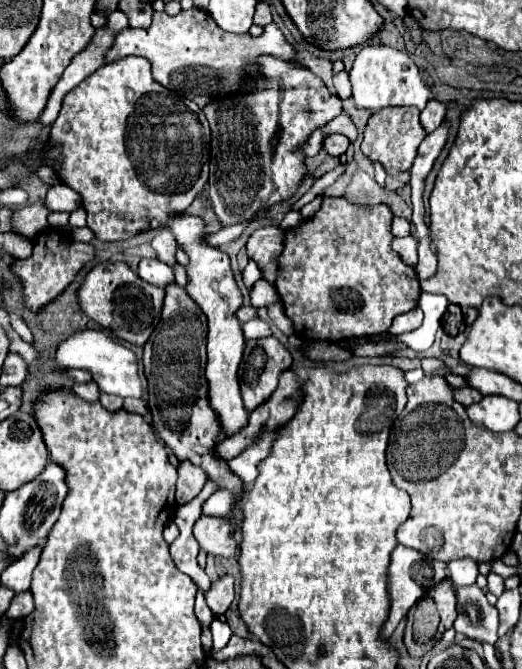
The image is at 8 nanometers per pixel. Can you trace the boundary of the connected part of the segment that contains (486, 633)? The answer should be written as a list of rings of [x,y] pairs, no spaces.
[[[455,586],[457,596],[457,632],[467,632],[469,638],[495,644],[497,642],[497,628],[499,628],[499,614],[495,606],[491,606],[485,598],[485,592],[477,586]]]

